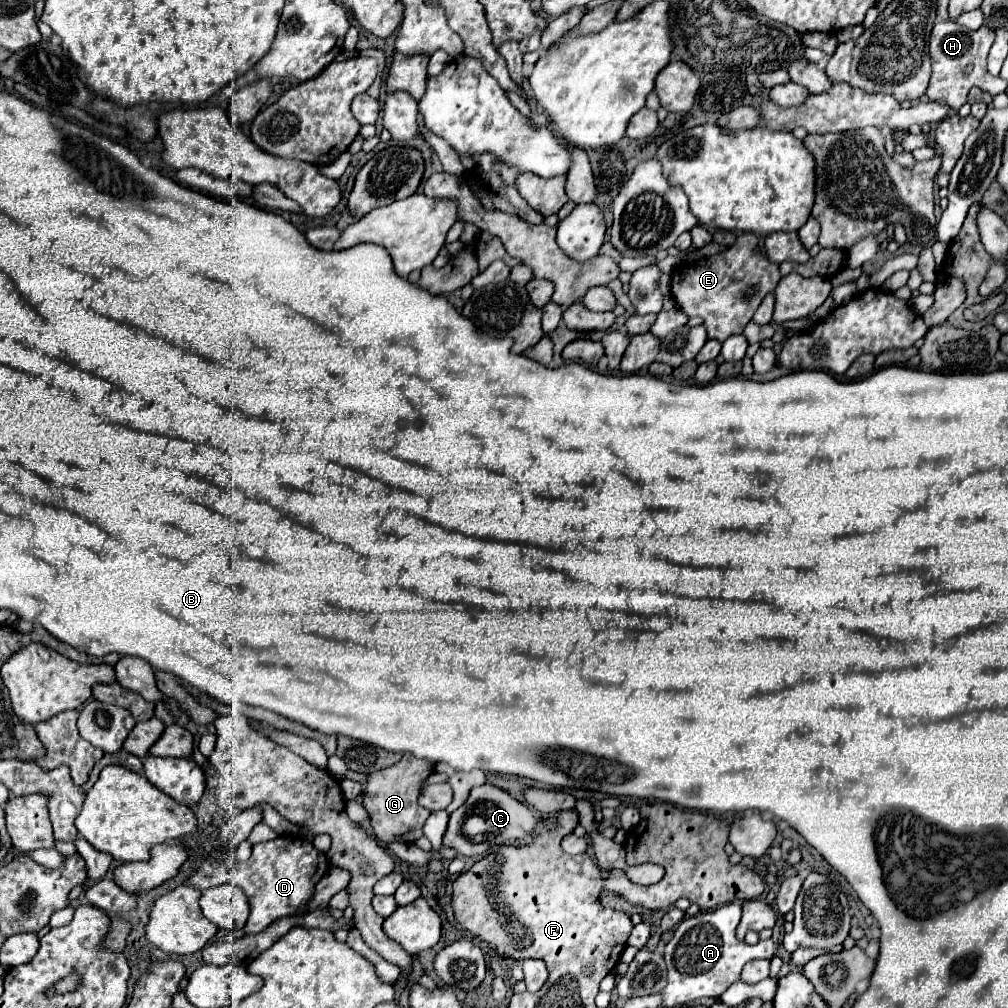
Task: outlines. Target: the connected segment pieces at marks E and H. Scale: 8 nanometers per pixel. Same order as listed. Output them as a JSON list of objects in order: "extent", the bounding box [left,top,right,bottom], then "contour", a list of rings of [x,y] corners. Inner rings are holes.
[{"extent":[670,232,782,342],"contour":[[[746,232],[740,234],[728,250],[702,260],[678,264],[672,272],[670,292],[676,306],[686,316],[704,318],[704,326],[708,330],[710,340],[724,342],[732,334],[742,334],[744,326],[752,320],[762,298],[774,292],[782,278],[776,264],[768,262],[764,254],[754,252],[756,246],[758,238]]]},{"extent":[926,20,1006,112],"contour":[[[950,20],[936,22],[932,28],[932,34],[930,34],[930,44],[928,44],[930,60],[932,60],[932,78],[930,78],[926,96],[930,100],[946,98],[952,112],[958,112],[958,108],[962,104],[966,104],[966,96],[972,86],[982,86],[982,90],[990,92],[992,96],[1004,92],[1006,82],[1002,78],[988,74],[988,70],[986,70],[986,58],[988,58],[992,42],[994,42],[994,32],[986,26],[982,26],[980,30],[968,30]],[[970,64],[972,64],[972,74],[966,74],[964,68],[968,68]]]}]

